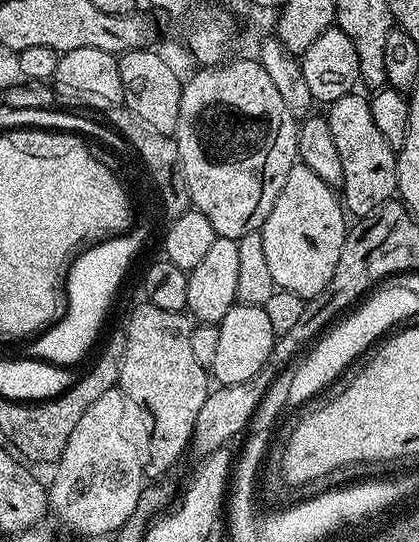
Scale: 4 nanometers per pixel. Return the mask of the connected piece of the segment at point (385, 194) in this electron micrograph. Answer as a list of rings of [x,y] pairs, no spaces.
[[[359,91],[346,93],[341,99],[330,102],[328,109],[331,110],[326,110],[325,116],[329,131],[333,131],[333,143],[341,155],[343,168],[342,204],[352,218],[368,217],[374,209],[396,196],[396,150],[389,143],[385,143],[381,131],[377,131],[373,114],[369,111],[369,100],[366,96],[362,97]]]

